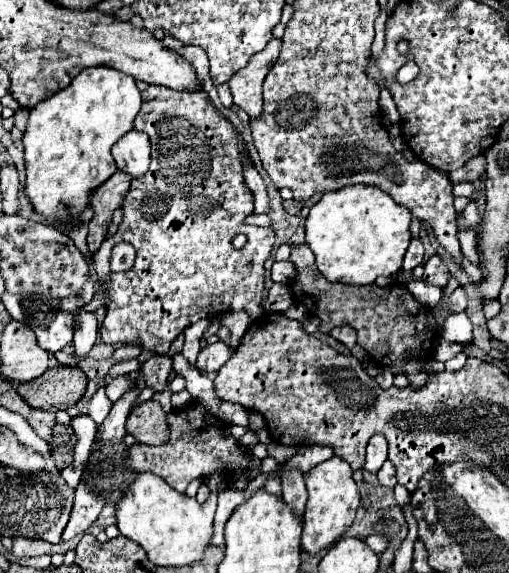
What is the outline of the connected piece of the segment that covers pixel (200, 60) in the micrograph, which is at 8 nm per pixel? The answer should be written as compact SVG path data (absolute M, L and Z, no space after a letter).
M165 37L163 39L163 45L171 51L175 51L177 55L185 57L185 61L189 61L195 69L195 75L197 75L197 81L201 83L203 79L207 79L209 75L209 61L207 61L207 53L199 47L189 47L189 45L183 45L181 41L173 39L173 37Z

